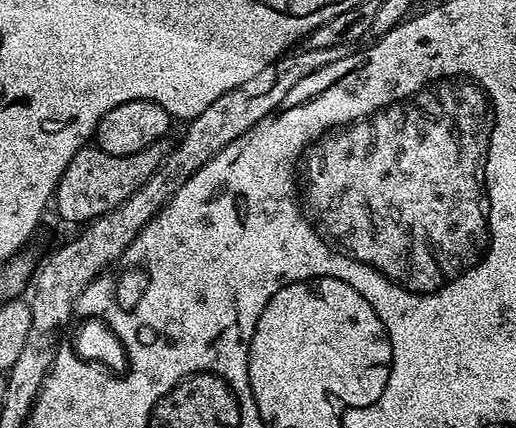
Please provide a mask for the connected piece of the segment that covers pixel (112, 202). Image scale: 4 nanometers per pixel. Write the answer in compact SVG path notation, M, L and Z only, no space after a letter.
M161 142L146 146L146 150L138 150L138 154L106 154L95 146L85 146L70 158L70 166L62 174L56 187L54 197L54 212L61 216L68 224L84 226L96 220L102 214L122 206L134 190L138 190L158 170L158 166L165 160L170 151L169 145Z

